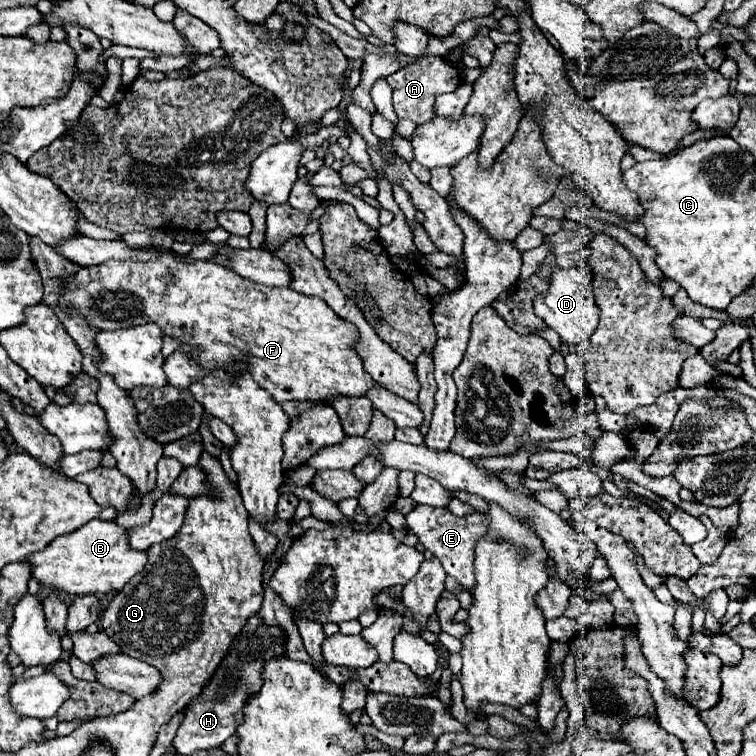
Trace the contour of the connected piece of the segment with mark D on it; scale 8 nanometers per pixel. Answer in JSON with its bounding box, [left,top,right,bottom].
[533,266,599,346]

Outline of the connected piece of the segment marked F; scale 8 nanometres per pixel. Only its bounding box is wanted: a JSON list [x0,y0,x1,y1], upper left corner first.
[61,246,375,402]

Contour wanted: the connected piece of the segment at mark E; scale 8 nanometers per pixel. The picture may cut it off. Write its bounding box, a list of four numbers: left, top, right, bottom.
[407,506,487,588]

